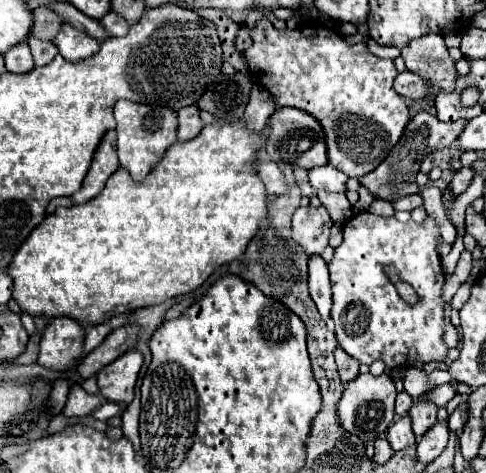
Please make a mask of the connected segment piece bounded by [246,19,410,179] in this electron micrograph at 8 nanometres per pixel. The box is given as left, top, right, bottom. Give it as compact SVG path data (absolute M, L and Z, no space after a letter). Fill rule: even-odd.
M260 19L250 29L250 37L258 45L246 49L252 75L260 83L268 79L264 89L272 95L276 107L296 107L320 121L332 167L360 179L388 157L410 121L408 105L392 87L398 75L394 61L372 55L366 43L346 43L344 37L322 23L280 31L268 19ZM264 41L268 41L268 47L262 47Z

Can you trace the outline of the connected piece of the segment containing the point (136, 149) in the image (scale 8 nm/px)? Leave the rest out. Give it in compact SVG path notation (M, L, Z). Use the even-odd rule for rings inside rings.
M120 99L114 107L114 117L116 117L120 165L130 171L134 181L142 181L160 163L160 157L164 157L166 149L176 141L176 129L178 129L176 111L160 105L154 107Z

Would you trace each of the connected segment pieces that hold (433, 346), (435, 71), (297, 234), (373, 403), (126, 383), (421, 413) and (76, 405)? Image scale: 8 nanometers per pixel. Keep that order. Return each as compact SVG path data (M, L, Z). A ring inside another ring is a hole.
M368 211L354 215L342 227L344 241L340 247L334 249L334 257L328 263L330 269L330 283L332 283L332 311L330 317L336 325L336 339L340 347L358 359L360 363L372 365L374 361L384 361L388 369L394 367L414 367L416 363L432 363L432 361L446 361L448 345L444 343L444 303L442 303L442 285L444 285L444 271L440 265L440 255L436 251L436 235L438 227L428 217L422 225L408 221L402 223L396 217L380 217ZM384 265L394 265L400 271L404 283L412 285L418 293L418 303L408 305L398 295L396 287L384 275Z
M430 33L410 41L402 49L402 59L406 61L406 69L410 73L416 73L426 81L428 91L424 101L428 105L434 105L436 93L440 93L440 89L448 91L452 85L456 85L456 61L448 55L448 47L440 35Z
M324 205L298 207L292 217L292 239L304 247L308 255L320 255L328 245L332 219Z
M372 373L358 375L356 379L352 379L346 385L340 401L336 403L340 427L344 431L360 437L362 441L374 441L392 423L392 419L394 419L394 401L396 401L396 387L394 387L392 379L386 373L382 373L378 377L374 377Z
M130 349L110 365L106 365L98 375L98 387L106 401L112 403L132 403L138 371L142 367L142 355L136 349Z
M414 403L410 409L412 417L412 429L416 437L422 437L434 423L436 423L438 407L434 403Z
M74 385L68 393L68 401L66 401L62 415L66 415L66 417L90 415L98 405L102 405L102 401L104 399L100 395L88 395L80 385Z

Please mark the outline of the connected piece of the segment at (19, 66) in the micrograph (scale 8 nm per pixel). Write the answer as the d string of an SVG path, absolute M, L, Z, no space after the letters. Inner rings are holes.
M26 43L12 47L8 53L4 53L4 61L6 61L6 69L10 73L30 73L34 69L34 59L30 53L30 47Z

